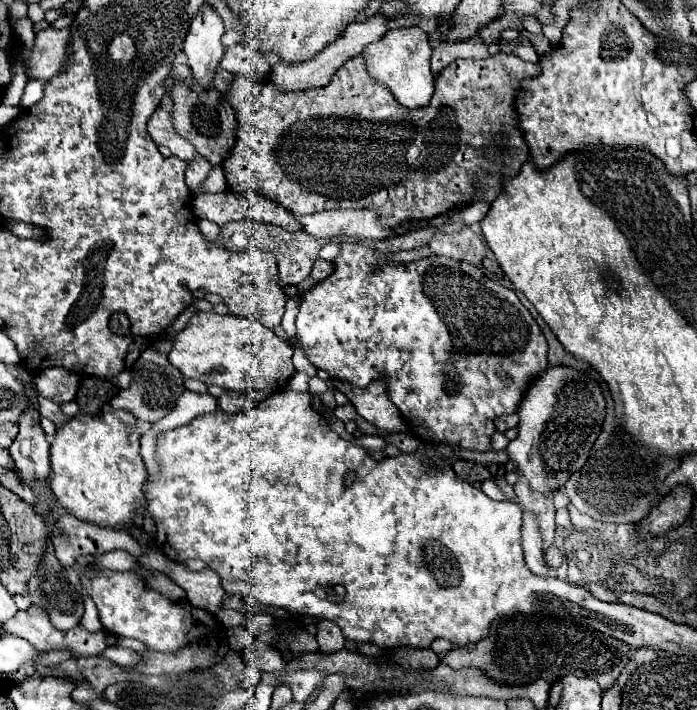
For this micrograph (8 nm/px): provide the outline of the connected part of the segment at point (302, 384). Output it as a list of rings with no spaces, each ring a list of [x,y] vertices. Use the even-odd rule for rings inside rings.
[[[296,372],[296,374],[292,376],[292,380],[290,380],[288,386],[290,386],[292,390],[296,390],[296,392],[306,392],[306,390],[308,390],[308,376],[302,374],[302,372]]]

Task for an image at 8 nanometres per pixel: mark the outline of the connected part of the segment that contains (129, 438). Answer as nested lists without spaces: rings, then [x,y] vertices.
[[[110,410],[102,416],[80,414],[68,420],[56,432],[56,440],[50,448],[50,466],[52,466],[52,490],[56,502],[72,512],[76,518],[84,522],[92,522],[96,526],[108,528],[132,528],[142,526],[142,516],[138,516],[140,508],[146,508],[148,500],[144,496],[142,484],[146,480],[146,466],[140,456],[140,432],[136,430],[136,418],[124,410]]]

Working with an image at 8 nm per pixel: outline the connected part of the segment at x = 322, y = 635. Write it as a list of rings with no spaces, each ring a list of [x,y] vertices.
[[[318,620],[316,628],[318,628],[316,640],[318,640],[322,652],[336,652],[336,650],[344,648],[346,640],[344,640],[344,636],[342,636],[342,632],[340,632],[336,622],[332,622],[332,620]]]

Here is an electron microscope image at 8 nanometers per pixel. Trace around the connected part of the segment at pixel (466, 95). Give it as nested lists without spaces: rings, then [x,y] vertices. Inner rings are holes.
[[[504,52],[484,60],[454,60],[436,76],[436,90],[428,106],[416,110],[398,104],[392,92],[368,74],[362,56],[350,58],[324,88],[304,92],[280,92],[268,80],[254,84],[244,76],[236,76],[226,94],[238,118],[232,156],[222,164],[228,188],[232,192],[260,192],[294,214],[332,208],[370,208],[378,214],[380,224],[388,228],[402,222],[430,220],[476,200],[492,202],[500,194],[504,180],[512,178],[528,160],[528,146],[518,128],[514,98],[520,80],[538,72],[540,66]],[[496,136],[502,136],[502,140],[496,142]],[[488,146],[498,146],[502,152],[484,156]],[[500,162],[506,166],[506,172],[500,172]]]

